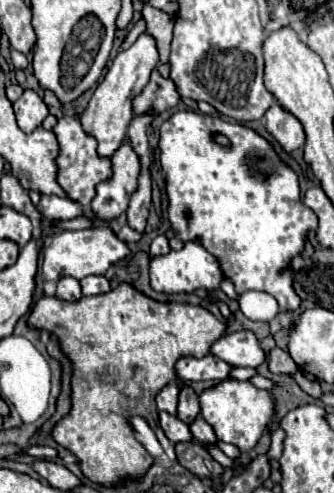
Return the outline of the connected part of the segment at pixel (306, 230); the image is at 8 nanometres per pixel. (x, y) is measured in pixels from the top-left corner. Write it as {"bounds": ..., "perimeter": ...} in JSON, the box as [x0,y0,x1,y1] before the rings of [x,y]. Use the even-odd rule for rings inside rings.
{"bounds":[160,110,318,310],"perimeter":[[[182,110],[172,114],[162,124],[160,152],[168,190],[168,220],[174,230],[170,248],[182,250],[186,242],[198,242],[218,260],[222,276],[234,284],[236,292],[264,290],[278,300],[280,310],[296,310],[302,300],[294,290],[296,272],[290,264],[294,256],[302,254],[306,236],[316,232],[318,218],[302,202],[298,174],[280,160],[274,146],[244,124],[226,122],[220,116]],[[214,134],[226,136],[230,146],[220,146],[214,142]],[[186,210],[190,210],[190,218],[184,218]]]}

